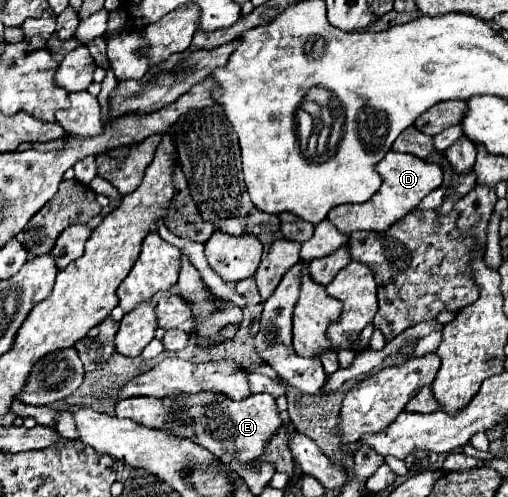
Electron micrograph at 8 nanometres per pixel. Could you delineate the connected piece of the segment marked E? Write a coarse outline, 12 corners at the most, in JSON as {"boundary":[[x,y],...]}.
{"boundary":[[217,391],[133,397],[117,417],[255,461],[281,427],[275,399]]}

